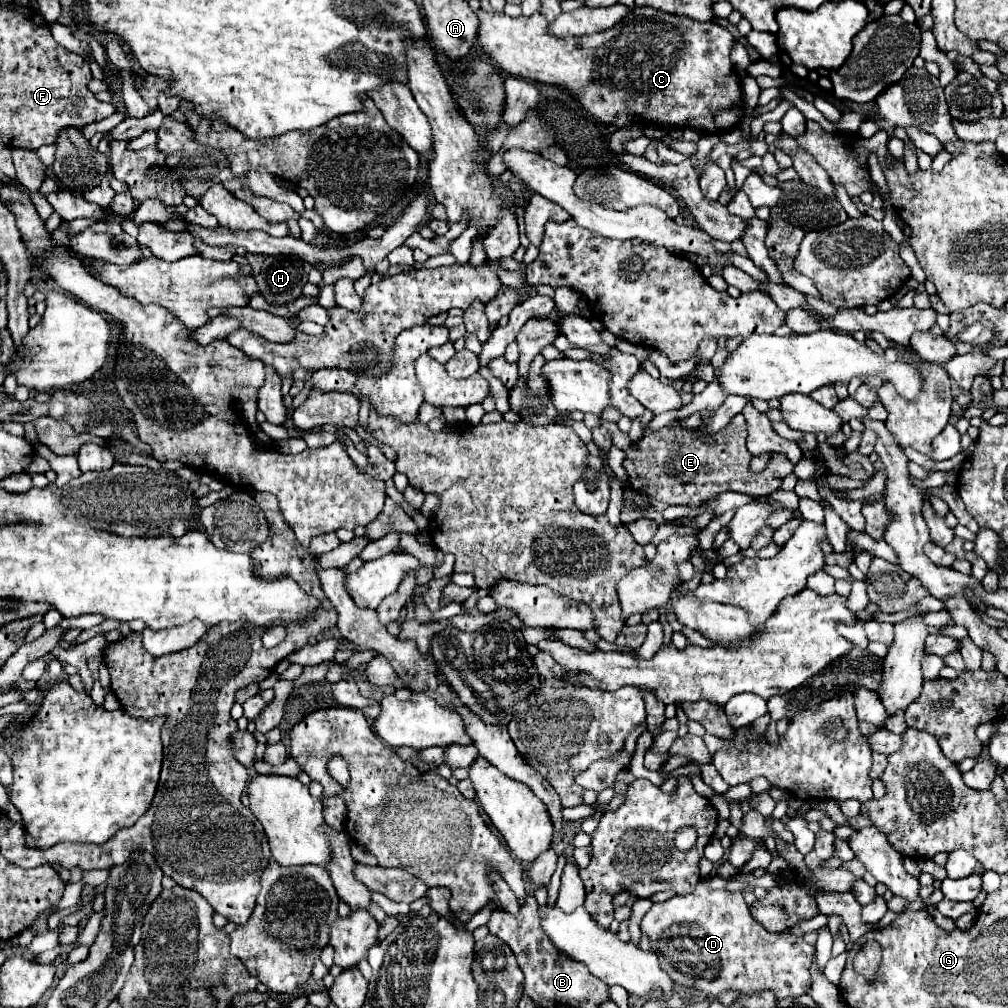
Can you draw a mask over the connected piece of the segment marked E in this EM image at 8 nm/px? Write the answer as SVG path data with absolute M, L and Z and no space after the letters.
M736 415L722 431L718 431L714 435L716 445L706 445L702 441L698 441L694 437L694 431L686 431L686 429L658 429L650 435L644 435L638 443L634 443L628 451L626 451L626 473L628 473L628 481L630 481L630 489L636 493L642 493L650 499L652 507L656 507L658 511L664 511L668 505L700 505L704 499L712 499L718 497L724 491L736 491L736 493L746 493L746 495L770 495L772 491L776 491L782 483L782 479L790 473L794 473L794 465L788 461L786 455L774 453L768 461L768 465L760 471L754 473L750 469L750 461L752 461L752 453L746 449L746 437L748 437L748 425L744 415Z

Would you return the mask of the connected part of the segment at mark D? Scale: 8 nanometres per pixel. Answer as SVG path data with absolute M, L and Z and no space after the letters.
M702 881L692 893L672 897L664 903L654 903L642 919L642 933L650 937L650 949L658 953L658 961L674 981L682 987L702 991L710 1001L718 999L726 991L740 991L752 995L764 989L774 991L776 999L798 997L810 991L810 965L814 959L814 947L794 933L768 933L750 917L742 893L708 891Z

